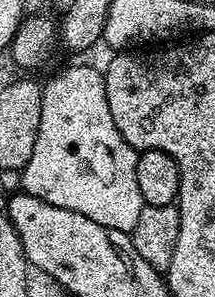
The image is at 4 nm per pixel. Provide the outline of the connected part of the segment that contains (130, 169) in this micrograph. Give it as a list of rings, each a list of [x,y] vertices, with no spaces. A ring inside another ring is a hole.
[[[72,65],[62,70],[49,85],[43,86],[43,96],[33,154],[22,170],[23,192],[54,207],[78,211],[78,215],[86,215],[86,219],[94,219],[94,223],[102,223],[102,227],[114,227],[131,234],[145,206],[144,193],[140,190],[140,153],[121,135],[114,123],[114,115],[110,113],[110,103],[106,97],[103,72],[99,68],[91,69],[88,65]],[[90,155],[92,159],[100,159],[92,163],[92,173],[90,163],[82,163],[82,157],[90,159]]]

